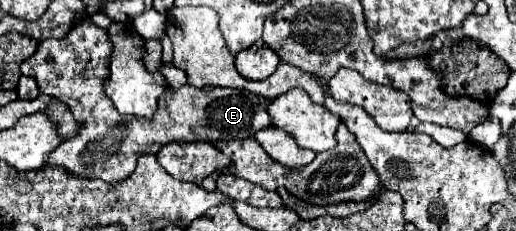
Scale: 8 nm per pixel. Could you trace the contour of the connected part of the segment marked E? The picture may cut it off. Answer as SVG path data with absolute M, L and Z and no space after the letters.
M89 17L81 19L77 25L73 25L73 29L69 29L69 33L63 39L45 39L37 45L37 51L21 65L21 73L23 75L33 75L39 91L45 95L53 95L59 97L73 113L75 121L81 125L81 129L77 129L77 133L69 139L65 139L49 157L49 165L61 165L71 173L77 173L81 177L99 177L107 183L115 183L121 181L125 177L129 177L135 169L137 157L145 155L145 153L157 153L163 145L167 143L191 143L191 141L219 141L219 139L245 139L245 137L253 137L253 133L271 127L271 117L267 113L267 105L273 99L261 97L261 95L253 95L247 93L245 89L223 89L223 87L203 87L197 89L189 83L185 83L179 89L165 89L165 93L159 97L159 105L157 111L151 119L143 119L143 117L125 117L121 113L117 113L117 109L113 109L113 103L109 101L109 97L105 97L103 91L103 81L109 79L109 57L113 51L113 43L109 41L107 31L99 29L97 25L93 25L93 21L89 21Z

